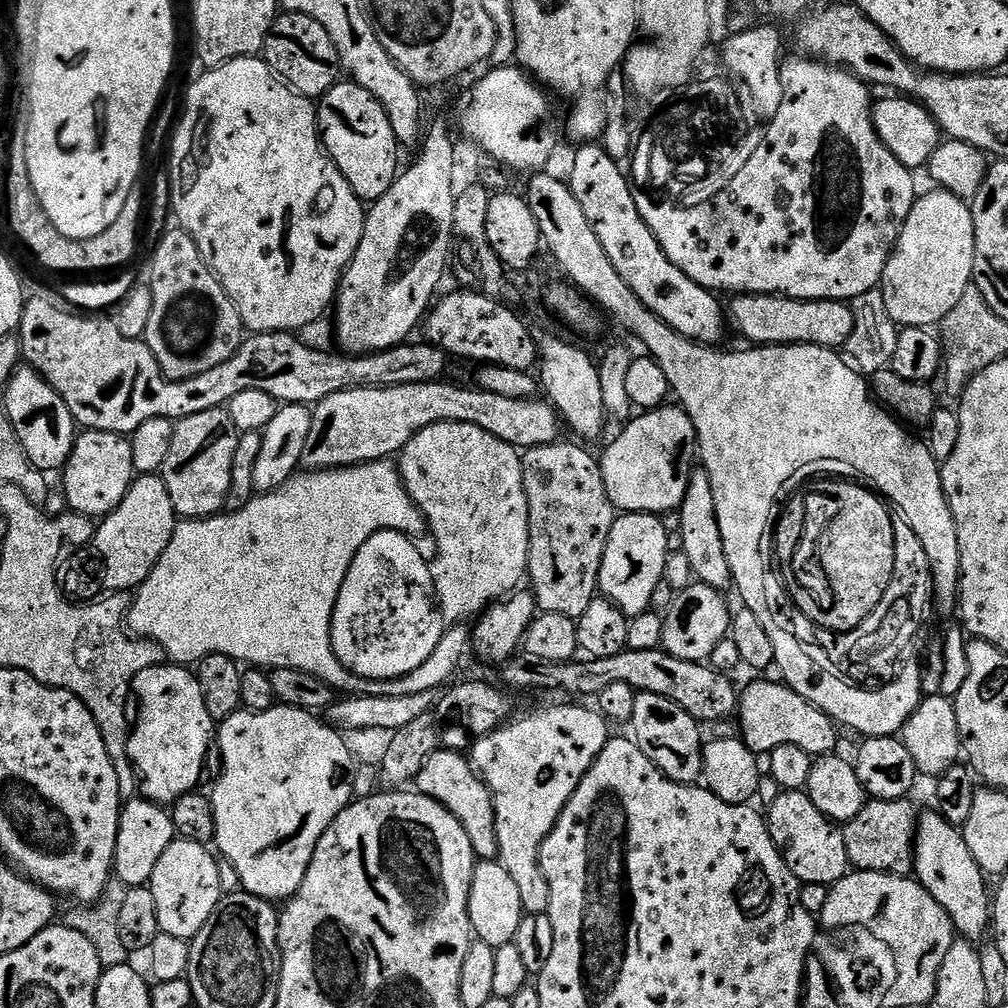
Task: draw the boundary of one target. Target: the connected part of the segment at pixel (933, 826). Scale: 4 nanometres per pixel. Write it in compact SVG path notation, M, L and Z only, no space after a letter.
M935 810L921 811L916 821L916 844L912 847L912 859L915 879L928 891L930 898L934 898L934 902L938 902L942 910L946 910L952 920L953 929L961 937L973 942L979 941L979 936L987 928L989 931L994 912L990 907L990 888L988 892L989 881L986 879L986 873L980 869L978 862L974 862L974 854L970 854L970 846L966 846L963 831L957 825L946 822L946 818L942 818Z

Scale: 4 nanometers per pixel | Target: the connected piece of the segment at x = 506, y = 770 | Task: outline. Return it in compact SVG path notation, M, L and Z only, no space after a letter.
M568 702L572 704L556 704L553 708L540 708L537 712L528 712L525 716L520 716L509 719L507 722L495 728L490 734L479 737L475 741L476 744L470 751L470 759L472 767L480 773L485 784L488 785L489 790L492 791L492 801L494 802L494 818L496 819L496 829L498 830L498 846L500 847L500 854L498 857L498 863L504 867L506 874L510 874L510 878L514 878L515 884L518 885L518 894L522 898L522 906L524 907L527 915L542 915L547 913L550 906L550 886L546 882L546 878L542 874L540 869L540 851L542 850L542 842L546 842L546 838L550 834L550 830L554 830L554 826L558 822L558 818L562 814L562 810L566 806L566 802L570 802L570 798L574 794L574 790L578 790L578 786L582 782L582 778L590 770L590 766L598 758L598 754L602 754L602 750L608 744L610 739L609 721L605 720L600 715L599 711L595 707L583 708L583 703L580 702Z

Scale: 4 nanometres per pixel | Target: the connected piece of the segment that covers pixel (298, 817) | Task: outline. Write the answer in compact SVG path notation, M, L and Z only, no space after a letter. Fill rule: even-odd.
M277 703L275 708L262 710L261 712L250 712L241 710L230 714L230 718L219 721L218 724L218 752L220 748L220 777L216 780L216 785L210 791L212 809L214 810L214 826L216 827L215 847L220 847L219 855L232 863L232 868L236 871L236 876L240 879L239 887L245 892L254 894L258 898L269 902L287 901L302 886L302 878L306 878L306 870L314 858L314 850L326 834L330 822L338 818L338 814L347 804L351 804L354 799L352 793L352 771L358 768L349 750L346 750L345 743L342 742L340 732L325 722L319 715L307 712L301 708L291 708L285 704Z

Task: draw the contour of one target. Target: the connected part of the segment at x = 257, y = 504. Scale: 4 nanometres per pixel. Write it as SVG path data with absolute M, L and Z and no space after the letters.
M391 459L375 460L369 464L353 464L351 468L325 468L322 472L301 470L295 476L291 476L282 486L278 486L278 490L253 495L252 501L236 512L225 511L219 516L207 516L205 520L181 519L170 538L170 546L166 546L166 550L162 550L162 558L158 558L154 570L150 570L148 577L140 583L139 588L135 589L130 600L127 627L133 637L147 638L153 640L158 646L162 646L165 657L171 663L181 666L199 665L200 661L205 660L210 654L226 654L231 660L237 661L241 665L255 666L261 670L293 668L294 670L302 670L306 674L314 674L314 678L322 678L322 682L326 682L331 688L335 688L337 693L343 694L345 697L395 698L425 693L426 690L436 688L443 689L453 679L451 676L459 670L464 655L470 652L472 633L467 623L461 622L445 627L444 637L438 642L438 646L434 646L434 654L430 654L430 658L426 658L426 662L422 662L422 666L418 666L418 670L410 670L410 674L406 674L402 678L394 678L393 680L362 678L351 672L346 666L342 666L338 654L334 654L332 615L336 599L342 590L342 582L350 570L350 562L354 562L354 554L358 554L358 550L362 550L362 546L366 546L368 539L379 532L402 532L409 538L417 538L416 536L425 535L426 532L424 515L420 513L419 506L410 498L400 477L400 469Z

